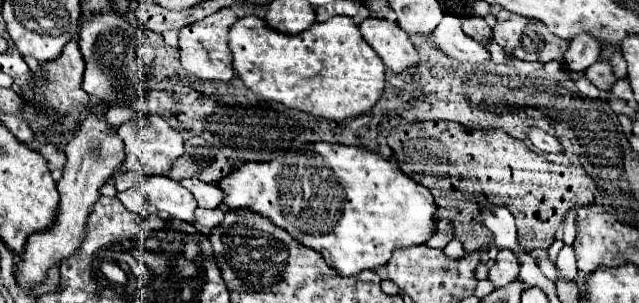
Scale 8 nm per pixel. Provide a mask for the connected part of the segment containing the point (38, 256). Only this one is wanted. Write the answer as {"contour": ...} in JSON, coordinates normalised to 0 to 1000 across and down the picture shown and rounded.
{"contour":[[[160,327],[150,333],[135,393],[128,399],[122,439],[106,465],[100,492],[103,551],[97,591],[88,611],[94,637],[91,723],[78,762],[66,762],[44,782],[41,835],[34,842],[34,855],[28,855],[25,875],[25,927],[34,934],[34,947],[56,947],[59,934],[66,934],[72,921],[75,888],[88,861],[110,848],[122,822],[122,809],[135,782],[135,723],[144,677],[156,650],[156,617],[175,584],[182,551],[194,531],[194,472],[182,446],[182,426],[172,419],[163,393],[163,366],[172,353],[175,340],[160,340]]]}

